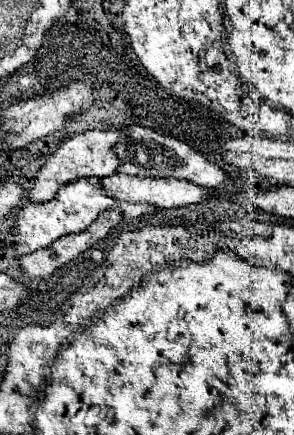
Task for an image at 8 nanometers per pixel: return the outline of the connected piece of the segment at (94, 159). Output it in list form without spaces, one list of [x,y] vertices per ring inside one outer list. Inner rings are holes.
[[[86,130],[82,134],[76,134],[68,140],[64,140],[60,144],[60,148],[54,154],[50,154],[46,164],[36,172],[34,188],[28,192],[30,202],[42,204],[42,202],[52,200],[60,186],[64,186],[64,184],[68,184],[70,180],[76,180],[76,178],[90,178],[90,176],[104,178],[104,176],[114,174],[120,160],[112,152],[112,146],[122,138],[124,136],[122,136],[120,130]]]

